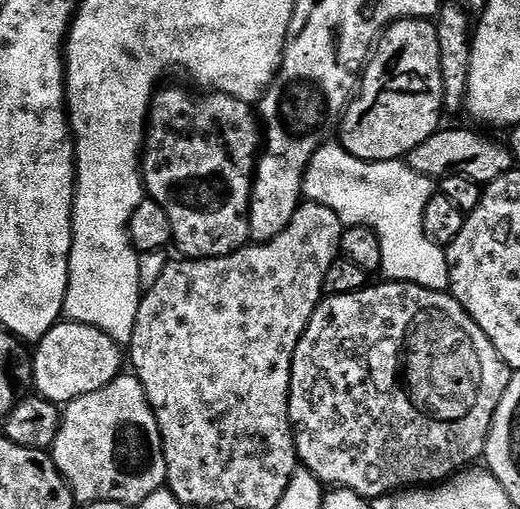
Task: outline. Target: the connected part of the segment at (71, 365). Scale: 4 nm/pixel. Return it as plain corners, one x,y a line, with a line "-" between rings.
61,321
51,327
35,344
36,355
31,356
31,382
36,383
35,394
57,405
67,405
86,393
108,387
121,374
121,344
115,343
102,329
71,321

